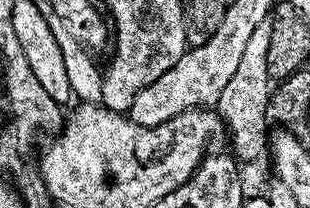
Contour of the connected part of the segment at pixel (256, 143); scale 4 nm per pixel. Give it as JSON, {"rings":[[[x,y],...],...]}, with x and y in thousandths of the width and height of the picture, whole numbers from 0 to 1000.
{"rings":[[[871,111],[829,125],[829,144],[816,144],[816,163],[790,221],[777,303],[768,308],[765,341],[752,351],[752,375],[739,375],[726,433],[713,433],[713,471],[700,505],[700,538],[716,591],[745,630],[745,692],[758,707],[755,745],[774,774],[835,769],[848,745],[858,755],[868,731],[861,500],[881,428],[877,389],[861,356],[871,178]]]}

